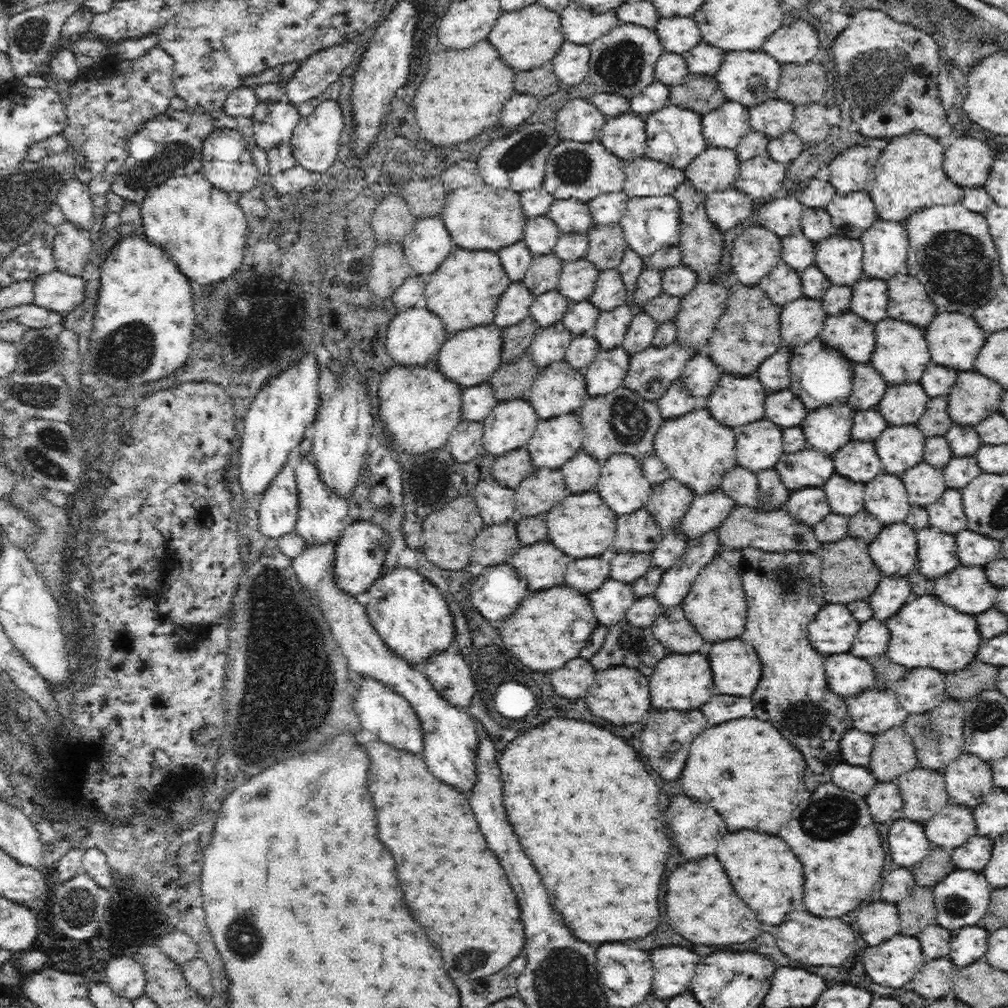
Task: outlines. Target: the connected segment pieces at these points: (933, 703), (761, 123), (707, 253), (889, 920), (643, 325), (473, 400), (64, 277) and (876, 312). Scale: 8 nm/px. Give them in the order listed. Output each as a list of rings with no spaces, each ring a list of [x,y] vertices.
[[[914,668],[906,674],[898,688],[897,698],[909,713],[928,712],[946,699],[942,672],[934,668]]]
[[[776,99],[749,108],[750,130],[764,134],[768,140],[783,136],[794,123],[793,108],[790,103]]]
[[[684,181],[674,191],[673,197],[679,204],[680,240],[677,244],[680,251],[680,262],[684,267],[696,273],[697,283],[712,283],[716,277],[719,264],[722,260],[724,236],[710,223],[705,211],[705,195],[698,193]]]
[[[874,902],[858,912],[860,934],[868,946],[878,946],[900,932],[897,903]]]
[[[644,312],[635,314],[627,328],[621,347],[630,356],[634,356],[651,346],[656,321]]]
[[[488,382],[465,387],[461,391],[460,414],[462,419],[478,422],[484,420],[499,403]]]
[[[56,269],[35,280],[33,303],[68,314],[82,304],[86,289],[82,275],[72,276],[66,271]]]
[[[862,278],[852,288],[850,310],[875,325],[887,317],[887,290],[885,280]]]

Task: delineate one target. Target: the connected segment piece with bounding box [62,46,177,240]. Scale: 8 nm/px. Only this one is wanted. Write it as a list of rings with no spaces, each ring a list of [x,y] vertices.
[[[158,46],[133,61],[106,58],[102,63],[95,63],[83,70],[70,83],[72,96],[70,100],[65,100],[69,120],[62,133],[68,146],[86,157],[86,168],[93,173],[93,179],[88,185],[96,213],[96,224],[91,231],[94,240],[99,236],[103,216],[109,211],[106,207],[106,193],[110,191],[116,172],[131,152],[131,138],[146,123],[165,114],[171,100],[177,96],[173,84],[175,66],[174,57]]]

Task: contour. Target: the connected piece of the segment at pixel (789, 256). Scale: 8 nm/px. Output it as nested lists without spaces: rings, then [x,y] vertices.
[[[802,231],[781,237],[782,260],[797,272],[815,264],[814,243]]]

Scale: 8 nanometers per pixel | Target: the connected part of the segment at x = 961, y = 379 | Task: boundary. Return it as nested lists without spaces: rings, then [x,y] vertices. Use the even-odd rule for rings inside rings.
[[[976,371],[958,374],[952,390],[946,395],[946,414],[950,417],[950,423],[956,427],[974,428],[990,415],[999,413],[998,406],[1002,393],[1003,390],[998,383]]]

